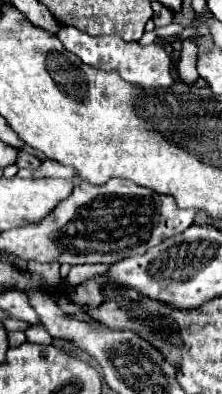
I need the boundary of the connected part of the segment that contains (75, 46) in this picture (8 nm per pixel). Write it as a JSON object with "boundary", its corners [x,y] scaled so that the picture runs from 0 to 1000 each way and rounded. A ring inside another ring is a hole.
{"boundary":[[[275,69],[275,79],[257,89],[266,89],[284,119],[302,119],[320,135],[338,135],[374,160],[392,160],[428,175],[536,180],[563,206],[617,216],[626,226],[761,221],[788,211],[770,195],[770,150],[716,109],[635,114],[626,104],[554,104],[545,94],[410,94],[338,69]]]}

